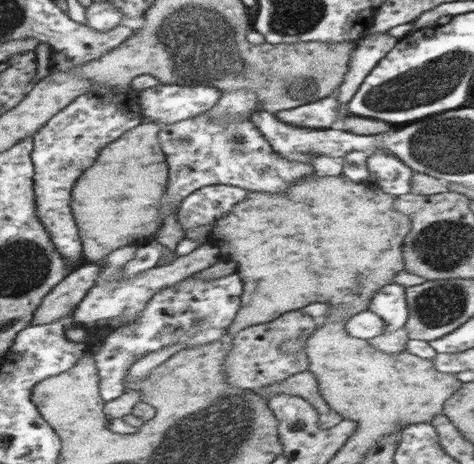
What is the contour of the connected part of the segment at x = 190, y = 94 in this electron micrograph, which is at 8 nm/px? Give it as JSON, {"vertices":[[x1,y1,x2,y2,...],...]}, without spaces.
{"vertices":[[163,84,141,91,146,122,177,124,209,112,225,96,214,85]]}

